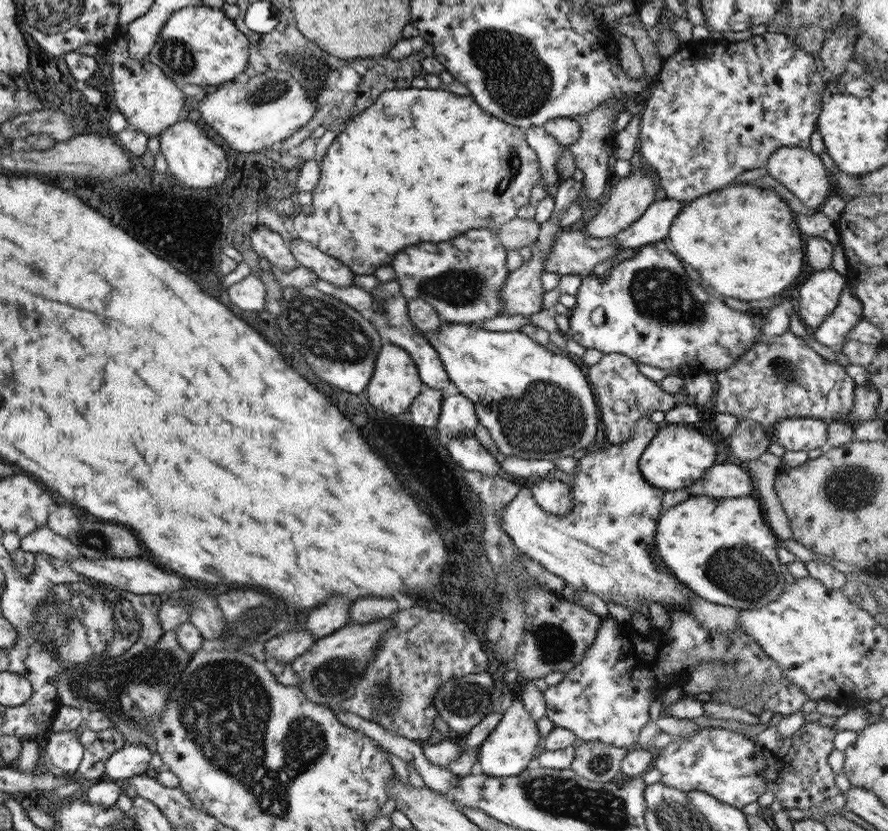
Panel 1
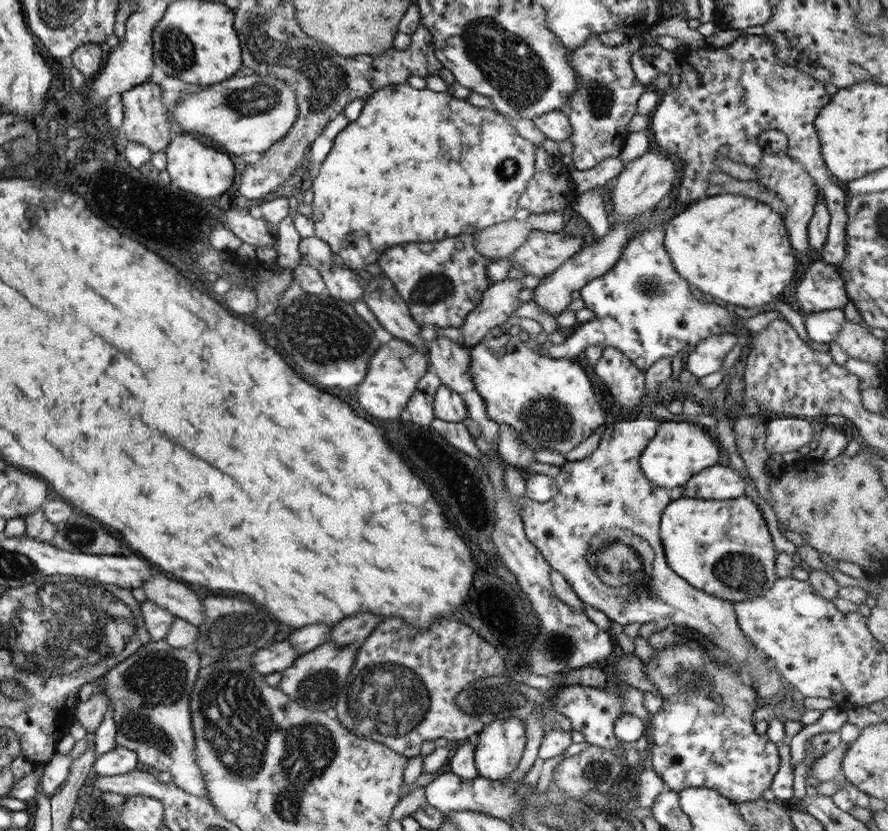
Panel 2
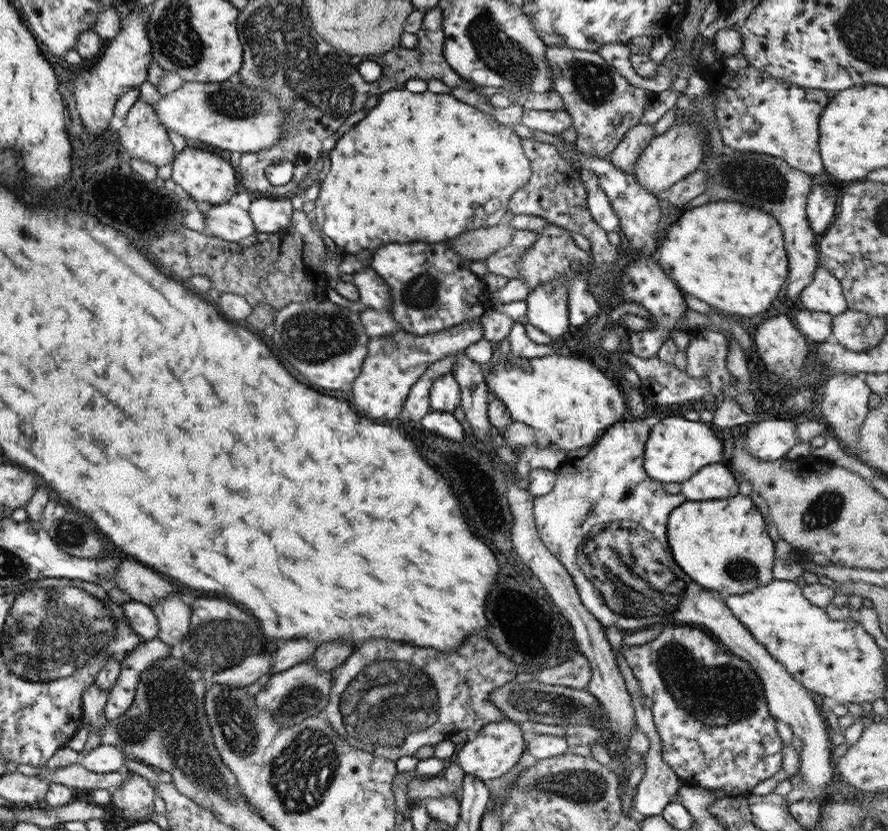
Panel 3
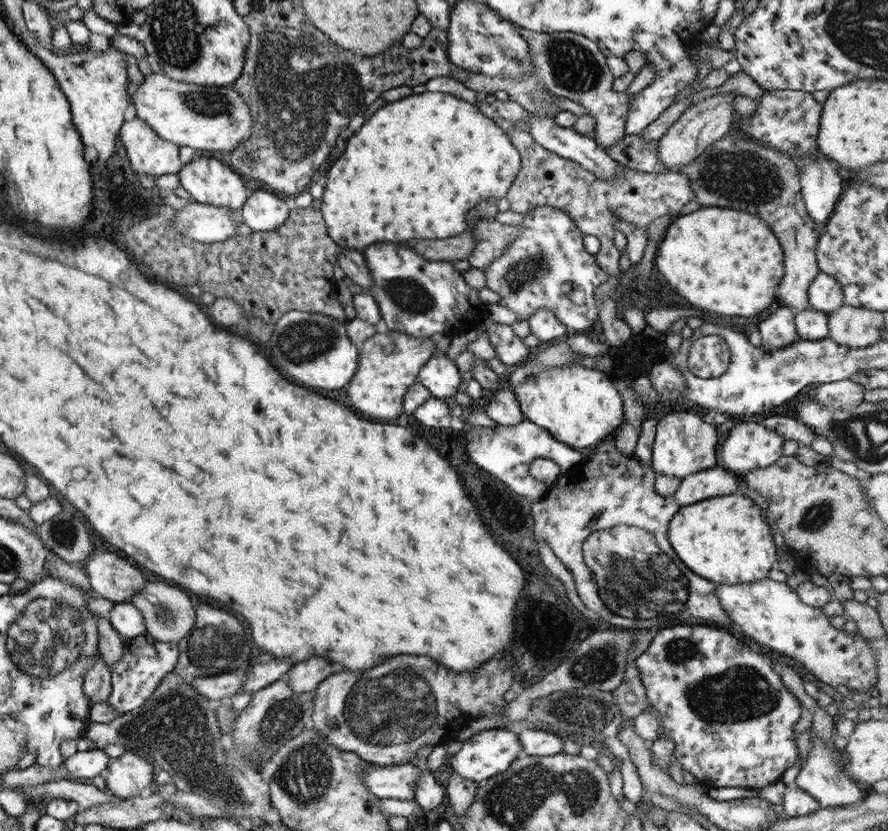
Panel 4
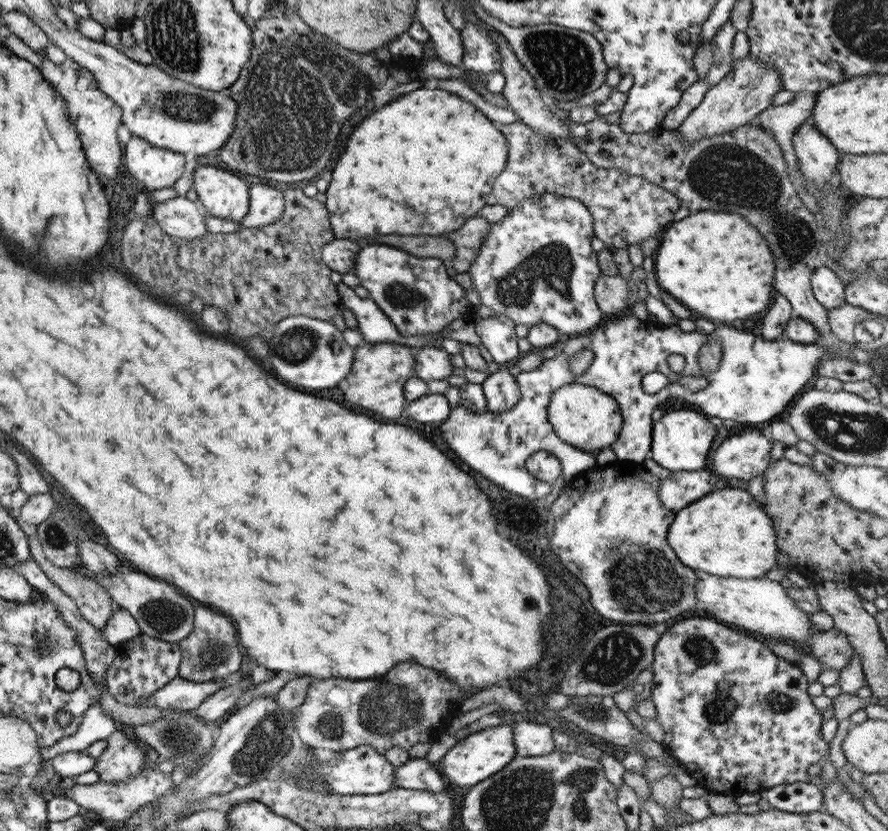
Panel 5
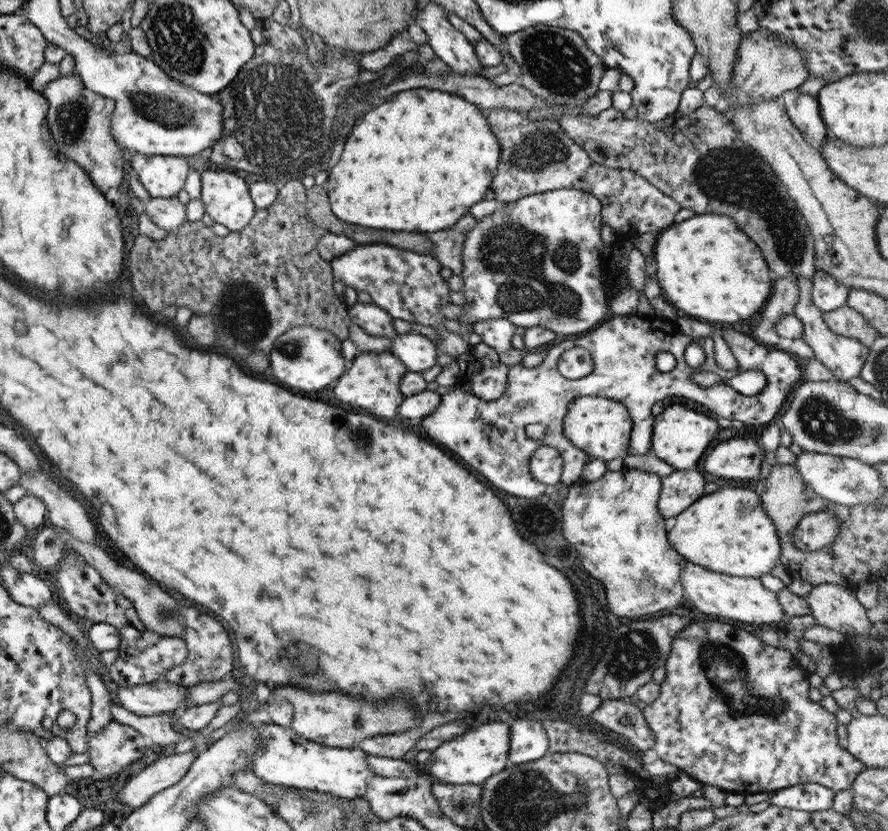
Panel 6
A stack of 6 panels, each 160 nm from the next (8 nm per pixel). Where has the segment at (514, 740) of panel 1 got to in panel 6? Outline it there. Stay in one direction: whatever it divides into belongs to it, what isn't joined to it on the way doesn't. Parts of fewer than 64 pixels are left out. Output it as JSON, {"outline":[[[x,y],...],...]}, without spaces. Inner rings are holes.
{"outline":[[[491,722],[442,742],[432,749],[428,774],[443,783],[481,785],[506,767],[509,737],[509,728],[505,722]]]}

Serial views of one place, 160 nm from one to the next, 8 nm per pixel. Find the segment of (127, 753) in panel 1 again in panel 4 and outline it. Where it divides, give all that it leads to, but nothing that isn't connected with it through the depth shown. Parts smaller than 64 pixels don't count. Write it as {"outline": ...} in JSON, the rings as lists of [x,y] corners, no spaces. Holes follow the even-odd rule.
{"outline":[[[103,749],[75,751],[73,756],[63,759],[69,779],[89,781],[107,768],[110,758]]]}

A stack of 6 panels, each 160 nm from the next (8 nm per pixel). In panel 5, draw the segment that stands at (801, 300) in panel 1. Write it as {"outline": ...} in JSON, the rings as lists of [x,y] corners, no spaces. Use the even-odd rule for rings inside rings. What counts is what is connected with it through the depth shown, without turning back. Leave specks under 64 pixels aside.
{"outline":[[[817,265],[810,276],[810,289],[815,300],[827,310],[844,302],[844,285],[827,267]]]}

